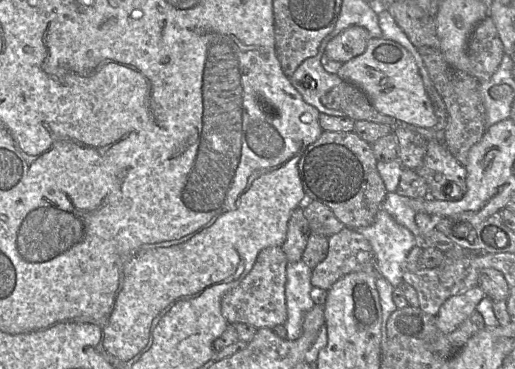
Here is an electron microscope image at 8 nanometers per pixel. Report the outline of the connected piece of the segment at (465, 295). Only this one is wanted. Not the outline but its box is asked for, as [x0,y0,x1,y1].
[435,286,486,333]

